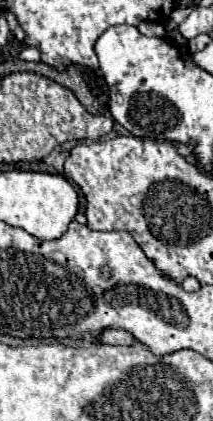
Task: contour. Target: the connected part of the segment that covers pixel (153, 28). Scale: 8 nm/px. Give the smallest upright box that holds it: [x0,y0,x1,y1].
[138,21,166,38]

